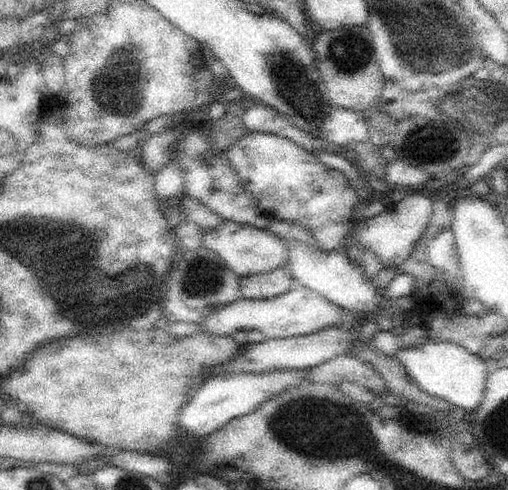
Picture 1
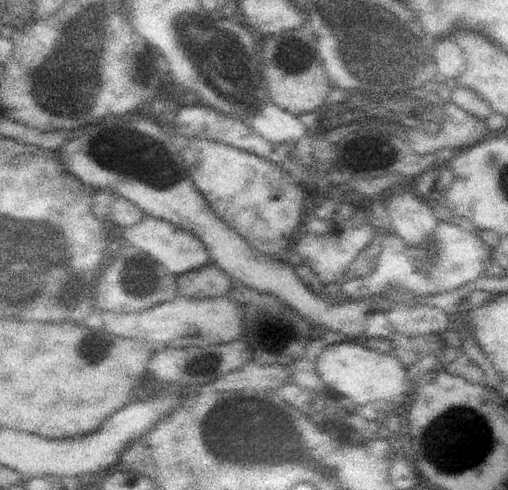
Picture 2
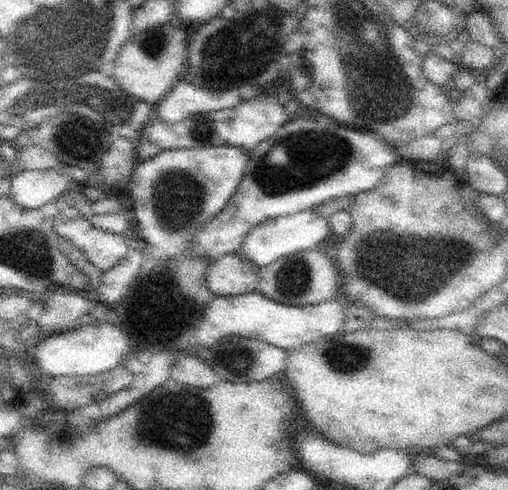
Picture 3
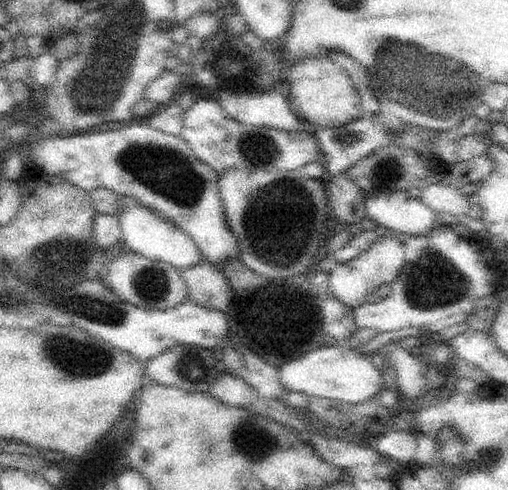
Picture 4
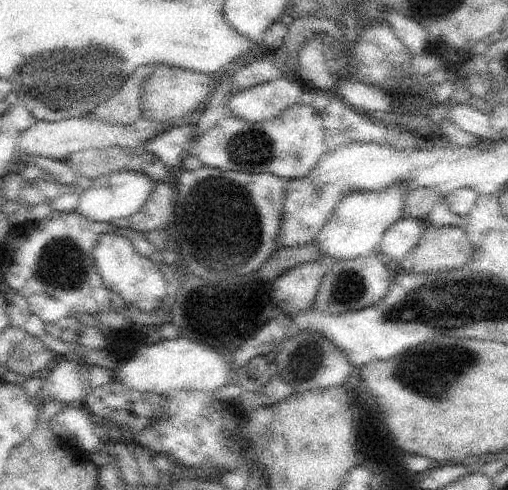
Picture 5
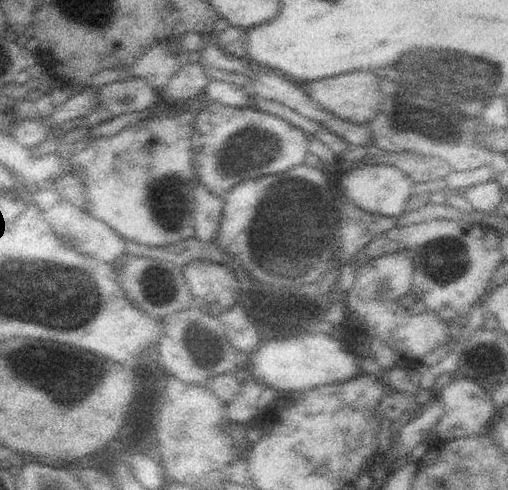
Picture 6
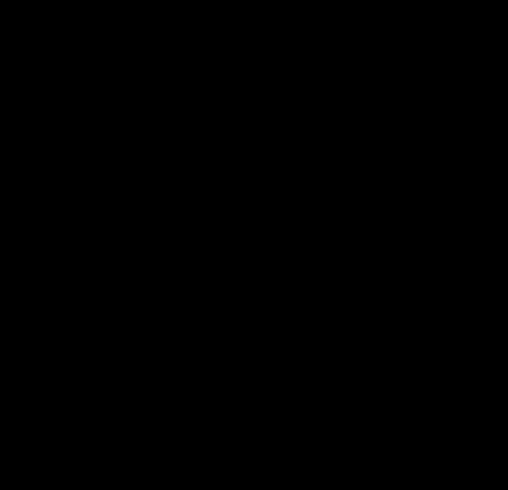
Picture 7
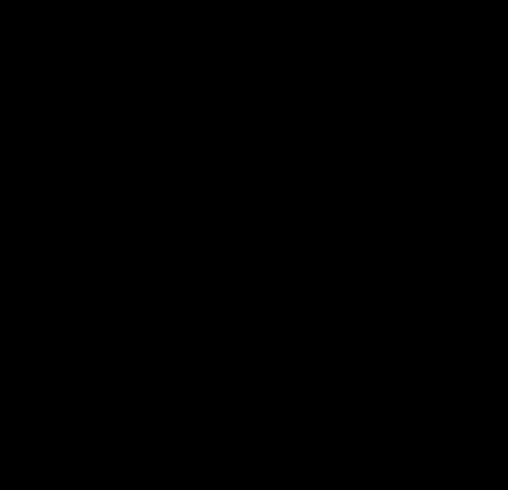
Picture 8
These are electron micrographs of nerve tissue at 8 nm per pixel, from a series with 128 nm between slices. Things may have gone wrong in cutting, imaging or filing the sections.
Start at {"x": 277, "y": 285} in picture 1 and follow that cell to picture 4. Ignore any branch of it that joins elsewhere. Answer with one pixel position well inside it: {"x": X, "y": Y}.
{"x": 208, "y": 288}

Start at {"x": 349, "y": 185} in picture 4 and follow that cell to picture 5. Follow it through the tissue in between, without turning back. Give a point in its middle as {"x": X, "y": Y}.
{"x": 157, "y": 212}

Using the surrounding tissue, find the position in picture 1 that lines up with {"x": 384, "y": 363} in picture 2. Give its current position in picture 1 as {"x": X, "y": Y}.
{"x": 442, "y": 355}

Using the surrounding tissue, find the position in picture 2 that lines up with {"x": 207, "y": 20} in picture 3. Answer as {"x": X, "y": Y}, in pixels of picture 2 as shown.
{"x": 240, "y": 26}

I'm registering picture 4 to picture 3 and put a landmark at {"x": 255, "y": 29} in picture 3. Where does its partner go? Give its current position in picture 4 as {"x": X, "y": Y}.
{"x": 225, "y": 44}

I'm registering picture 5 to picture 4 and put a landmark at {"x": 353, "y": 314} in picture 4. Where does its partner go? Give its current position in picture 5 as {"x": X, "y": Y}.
{"x": 140, "y": 310}

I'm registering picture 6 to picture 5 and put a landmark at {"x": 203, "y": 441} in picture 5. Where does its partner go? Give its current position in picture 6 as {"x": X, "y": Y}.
{"x": 308, "y": 443}

